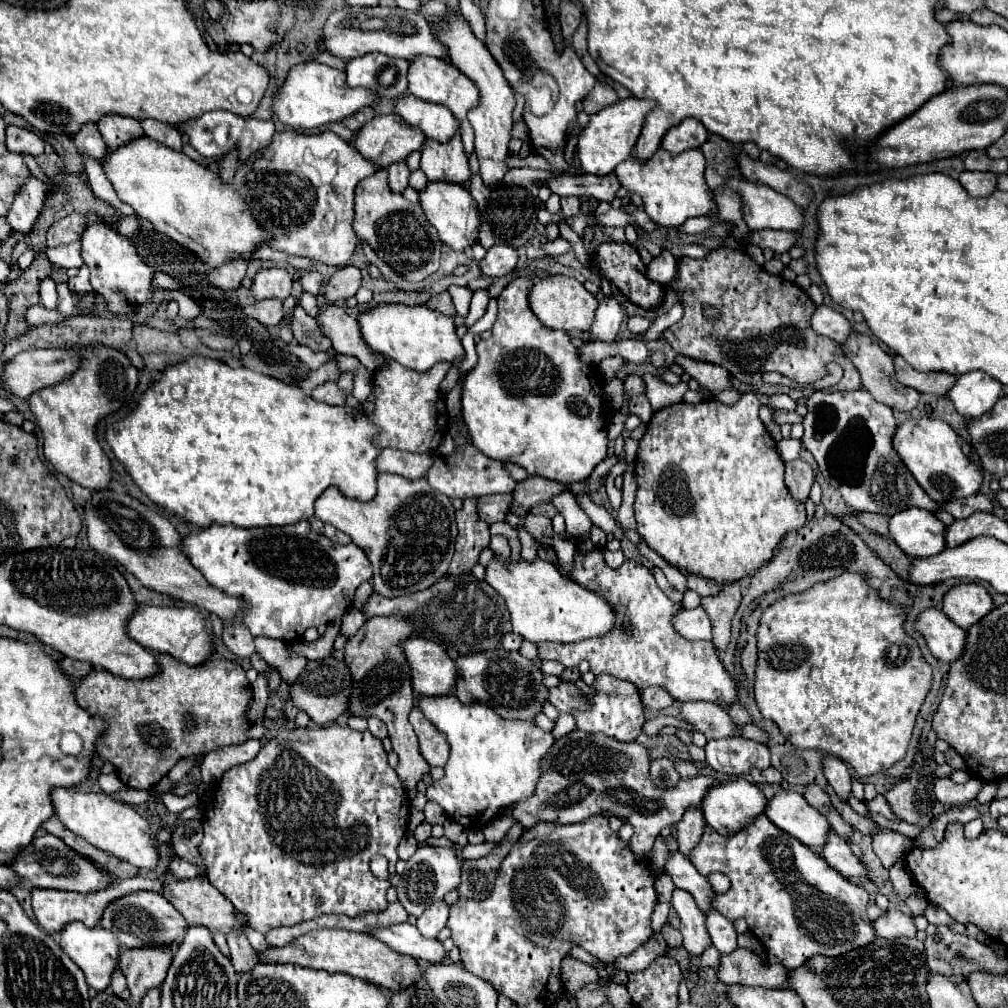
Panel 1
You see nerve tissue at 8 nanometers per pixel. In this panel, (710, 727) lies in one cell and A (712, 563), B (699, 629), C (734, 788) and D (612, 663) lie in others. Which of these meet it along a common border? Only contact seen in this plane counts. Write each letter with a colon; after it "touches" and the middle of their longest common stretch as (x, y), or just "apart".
A: apart
B: apart
C: apart
D: touches (705, 700)

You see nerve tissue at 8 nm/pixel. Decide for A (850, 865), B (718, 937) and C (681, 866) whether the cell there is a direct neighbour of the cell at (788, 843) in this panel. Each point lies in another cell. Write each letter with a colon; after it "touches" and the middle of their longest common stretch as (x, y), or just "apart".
A: touches (832, 867)
B: touches (722, 915)
C: touches (695, 868)

